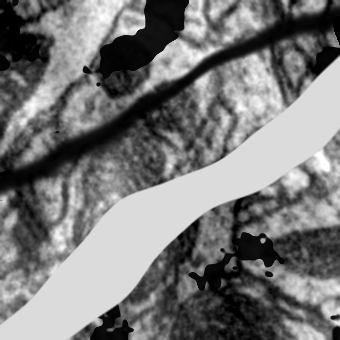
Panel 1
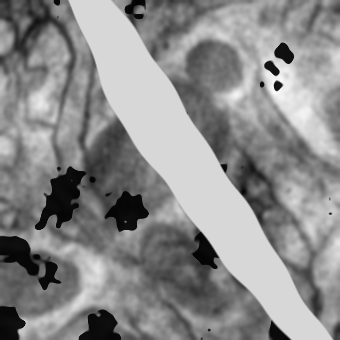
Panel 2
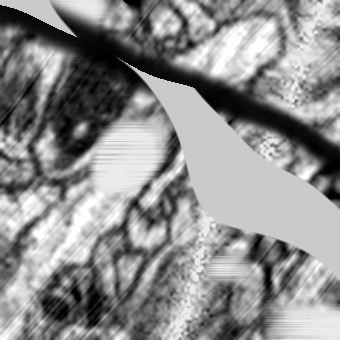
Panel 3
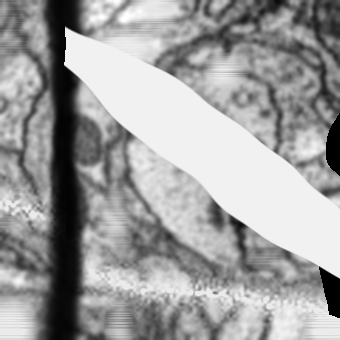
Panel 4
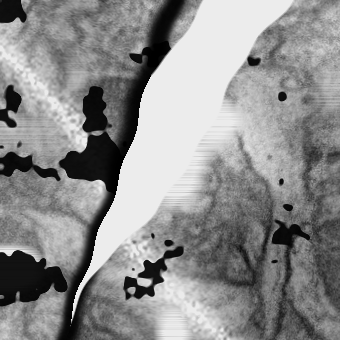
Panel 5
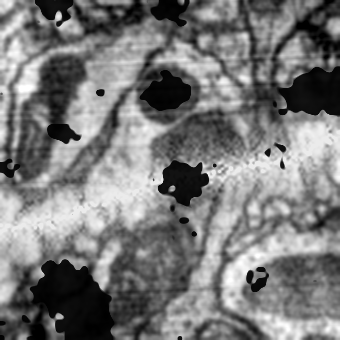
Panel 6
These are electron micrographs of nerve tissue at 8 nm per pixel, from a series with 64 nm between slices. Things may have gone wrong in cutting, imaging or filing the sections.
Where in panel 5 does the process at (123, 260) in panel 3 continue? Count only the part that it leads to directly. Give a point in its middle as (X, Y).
(237, 269)

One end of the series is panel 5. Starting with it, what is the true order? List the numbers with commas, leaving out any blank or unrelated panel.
5, 4, 2, 6, 1, 3

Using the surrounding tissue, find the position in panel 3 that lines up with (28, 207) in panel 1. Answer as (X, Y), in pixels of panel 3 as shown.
(99, 275)

